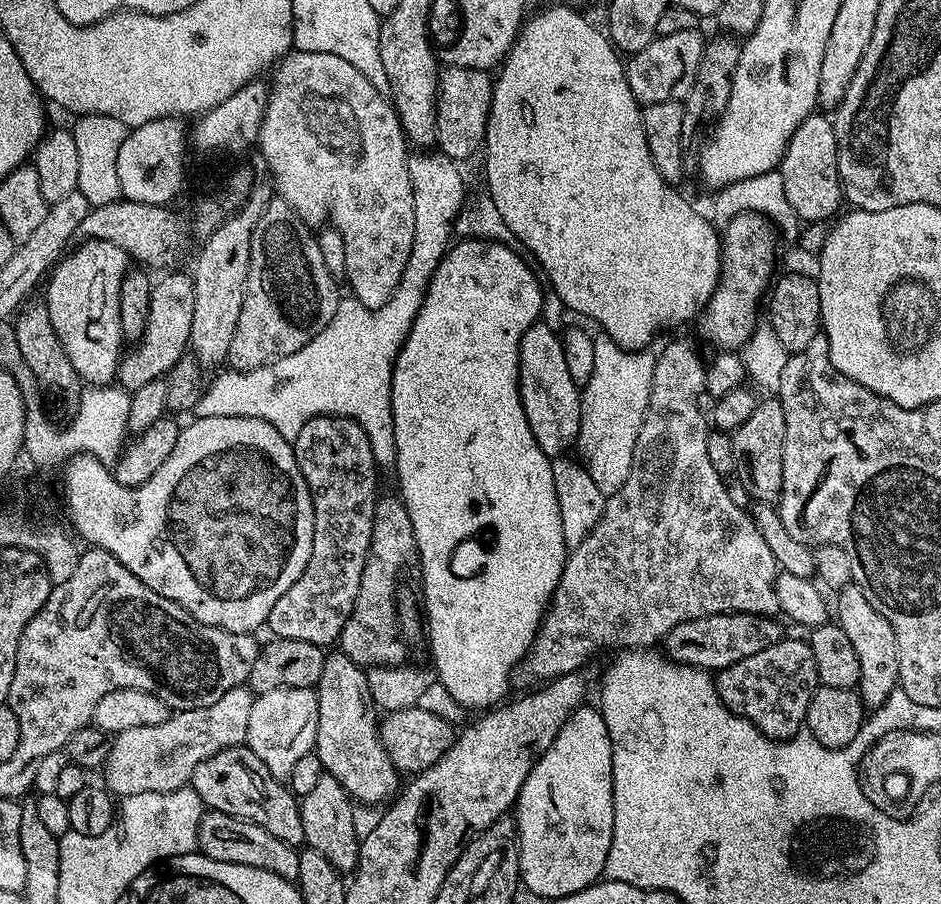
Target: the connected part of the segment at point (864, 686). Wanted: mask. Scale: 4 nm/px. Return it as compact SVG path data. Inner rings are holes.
M850 583L845 588L835 593L834 616L842 630L846 630L846 638L854 645L854 651L858 654L858 670L860 671L860 682L858 691L860 700L864 703L865 709L875 710L884 705L886 698L897 691L900 675L898 666L898 642L894 638L894 626L870 606L870 598L857 584Z

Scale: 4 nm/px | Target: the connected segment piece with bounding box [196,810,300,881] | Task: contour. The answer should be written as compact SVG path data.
M205 811L204 817L200 819L196 842L203 855L218 862L234 862L238 866L254 866L260 870L270 870L283 880L295 881L298 874L300 852L293 845L282 842L282 838L274 838L270 830L254 822L234 818L230 814Z

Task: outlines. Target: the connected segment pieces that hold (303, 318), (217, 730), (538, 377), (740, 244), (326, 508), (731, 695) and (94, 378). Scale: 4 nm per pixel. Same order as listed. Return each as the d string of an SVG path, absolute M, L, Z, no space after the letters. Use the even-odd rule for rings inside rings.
M273 198L262 218L258 218L250 238L250 266L242 298L242 314L238 314L238 326L228 351L227 363L235 371L252 372L263 364L294 354L294 350L302 350L302 346L306 346L306 342L310 342L330 322L330 318L334 318L342 293L336 289L337 277L326 270L316 238L317 233L285 200Z
M241 686L234 690L226 690L226 694L218 698L218 702L205 708L195 708L185 712L173 711L166 718L166 722L158 722L158 726L134 726L134 730L115 733L112 749L102 769L105 780L103 783L107 791L123 798L151 792L176 792L179 788L185 787L191 781L196 767L206 762L206 758L210 758L218 750L239 748L247 741L250 706L253 699L253 693L247 687Z
M543 322L532 324L520 343L520 397L534 442L550 458L565 455L575 445L580 429L580 393L574 378L570 378L564 342L557 329Z
M742 212L733 217L722 232L720 250L720 280L716 284L714 294L698 317L700 332L716 347L716 350L740 350L755 331L758 317L762 312L762 301L773 283L772 271L776 268L776 236L777 229L765 216L757 212Z
M315 416L302 426L294 441L294 451L302 478L312 492L314 542L306 570L274 602L266 628L281 640L335 645L354 610L362 586L362 570L368 561L378 499L378 465L368 435L349 416Z
M782 638L774 646L766 646L766 650L742 658L742 662L719 669L714 679L720 701L772 740L788 740L805 727L810 698L820 684L814 650L804 638Z
M85 240L76 247L80 248L74 249L75 247L73 247L57 263L47 281L47 284L49 284L46 303L50 322L54 322L54 334L58 334L58 342L62 342L62 350L66 350L66 358L70 358L70 366L74 366L74 370L79 374L81 381L88 386L108 386L117 379L122 359L118 294L124 277L130 271L130 257L118 246L114 246L114 242Z

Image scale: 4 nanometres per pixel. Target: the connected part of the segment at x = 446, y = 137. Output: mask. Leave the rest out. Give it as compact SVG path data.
M445 67L440 73L440 91L436 97L435 147L454 161L464 162L467 156L481 151L488 111L492 105L494 80L482 68Z

